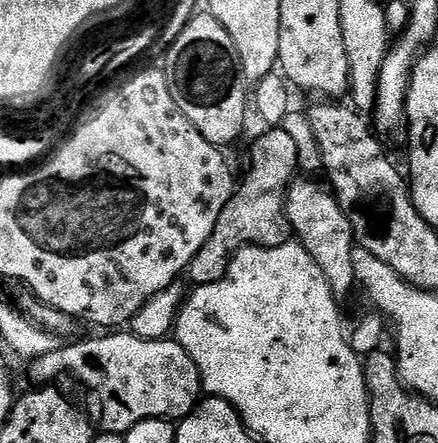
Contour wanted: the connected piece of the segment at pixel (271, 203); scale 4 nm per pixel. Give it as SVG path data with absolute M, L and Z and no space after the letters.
M272 126L252 144L252 157L248 160L249 172L244 181L237 183L236 191L226 202L226 210L214 226L214 234L206 241L206 246L194 254L186 273L193 285L199 286L218 282L226 274L228 263L241 248L277 248L293 239L292 226L286 214L286 198L292 181L297 179L296 167L300 164L300 148L296 140L287 132L287 127Z

